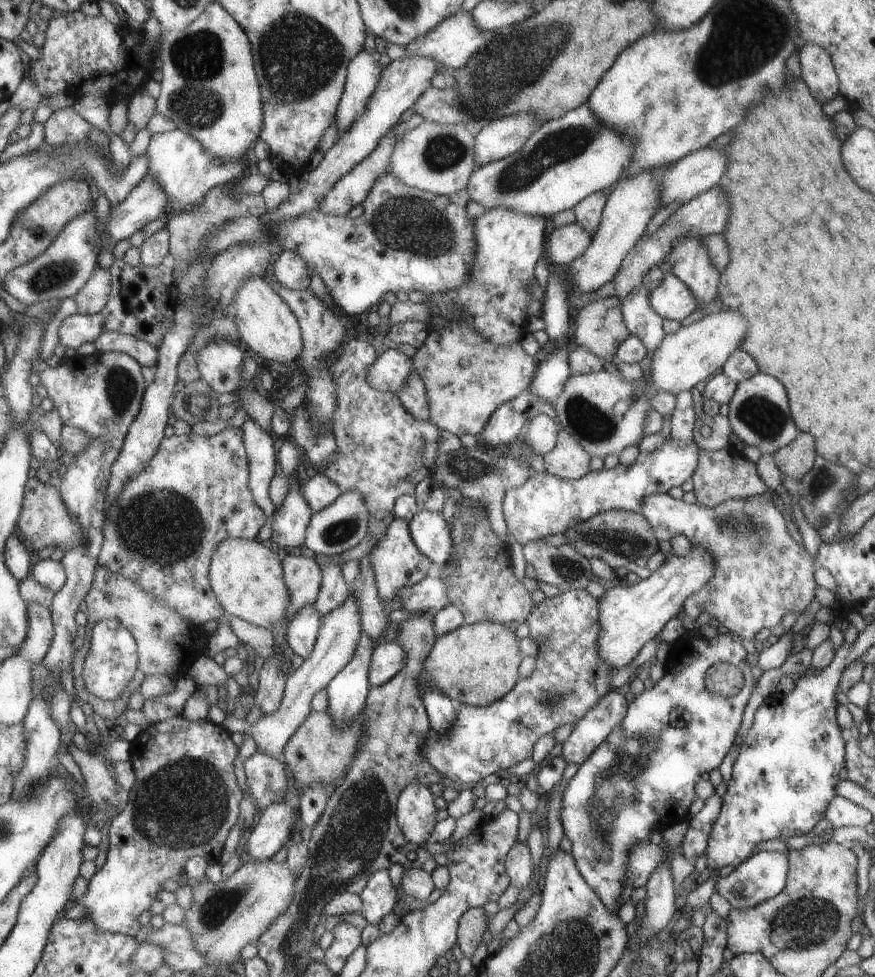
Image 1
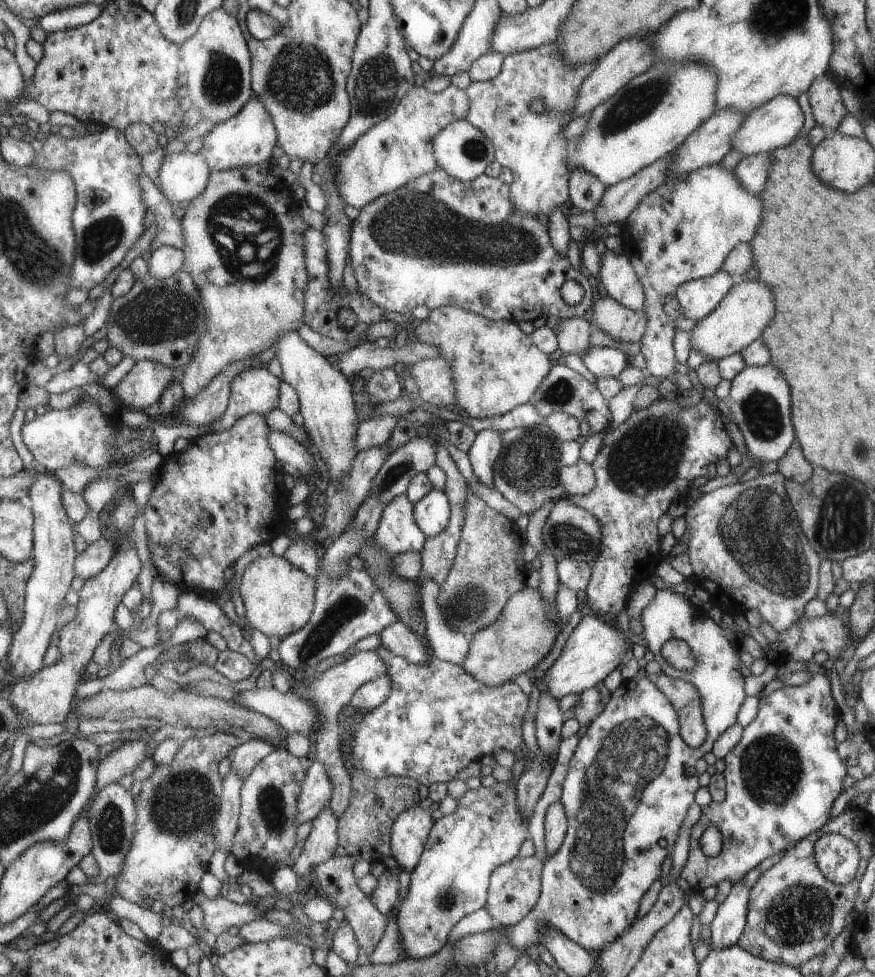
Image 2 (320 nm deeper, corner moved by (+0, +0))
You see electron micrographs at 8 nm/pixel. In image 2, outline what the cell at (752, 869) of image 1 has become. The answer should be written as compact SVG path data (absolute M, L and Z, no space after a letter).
M739 881L731 884L726 898L718 905L708 924L710 928L711 949L727 948L735 945L745 926L750 888Z

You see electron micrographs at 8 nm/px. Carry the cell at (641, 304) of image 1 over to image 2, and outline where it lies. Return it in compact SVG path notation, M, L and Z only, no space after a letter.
M605 249L599 258L598 280L608 296L625 308L643 311L643 290L627 257Z

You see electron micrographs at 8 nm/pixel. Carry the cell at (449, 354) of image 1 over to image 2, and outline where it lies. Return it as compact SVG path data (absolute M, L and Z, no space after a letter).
M455 304L432 309L428 318L417 321L414 327L417 340L437 345L441 351L440 356L452 364L456 382L456 402L454 404L471 418L480 419L504 415L512 408L527 403L541 380L550 371L551 362L547 355L535 348L535 344L529 338L530 334L523 334L517 328L515 321L492 321Z

